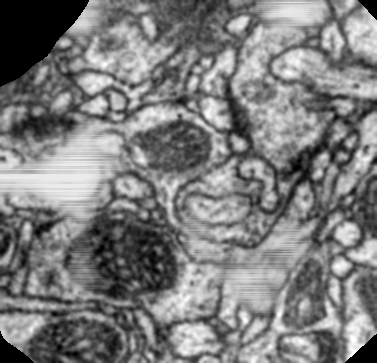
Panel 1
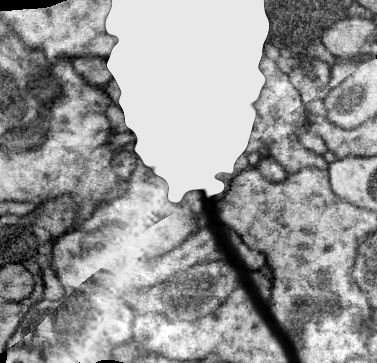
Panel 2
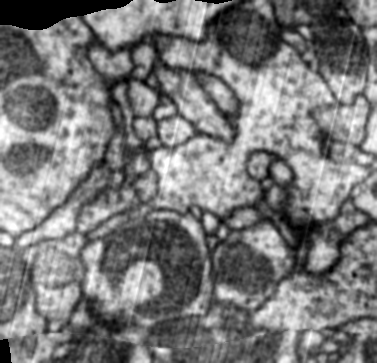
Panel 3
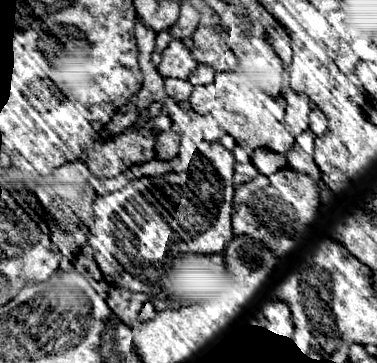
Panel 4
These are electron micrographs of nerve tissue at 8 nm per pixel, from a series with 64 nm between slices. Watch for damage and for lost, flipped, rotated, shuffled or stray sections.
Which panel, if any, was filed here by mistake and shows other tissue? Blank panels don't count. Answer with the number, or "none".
1

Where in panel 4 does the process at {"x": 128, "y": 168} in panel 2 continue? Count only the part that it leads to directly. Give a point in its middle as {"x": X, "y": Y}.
{"x": 168, "y": 144}

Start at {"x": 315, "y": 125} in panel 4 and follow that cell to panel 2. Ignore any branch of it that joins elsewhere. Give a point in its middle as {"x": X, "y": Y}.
{"x": 272, "y": 170}

